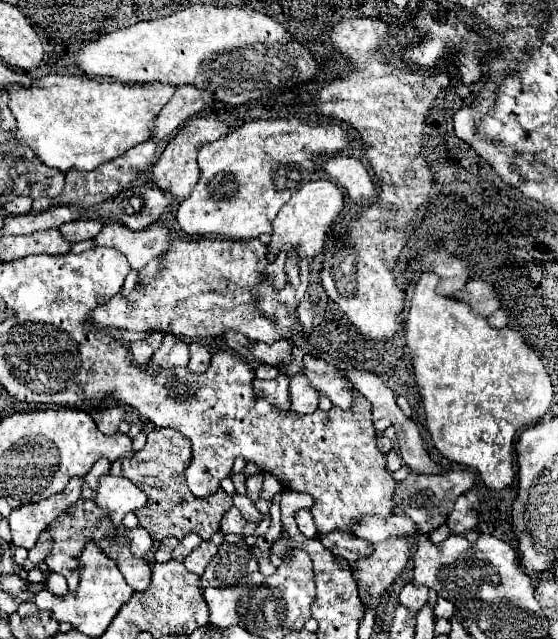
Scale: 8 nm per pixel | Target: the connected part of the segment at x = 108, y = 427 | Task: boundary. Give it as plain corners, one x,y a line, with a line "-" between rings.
110,406
104,410
94,410
90,412
90,416
94,418
98,430
102,430
104,434
116,434
120,422
124,420
124,410
120,406

